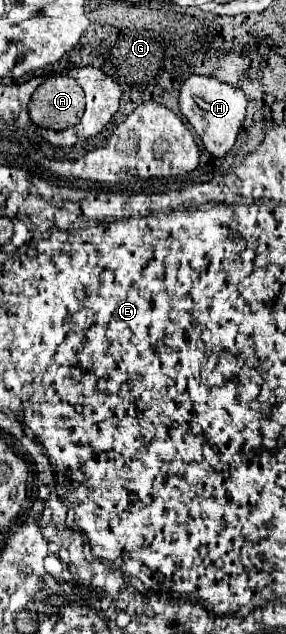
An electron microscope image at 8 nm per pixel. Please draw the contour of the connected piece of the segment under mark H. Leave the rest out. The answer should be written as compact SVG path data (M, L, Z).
M190 76L180 86L180 112L196 130L204 148L216 158L226 156L234 146L246 114L246 102L248 100L242 90L222 84L216 78L208 78L208 76Z

